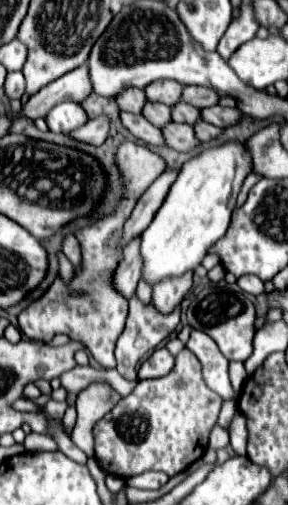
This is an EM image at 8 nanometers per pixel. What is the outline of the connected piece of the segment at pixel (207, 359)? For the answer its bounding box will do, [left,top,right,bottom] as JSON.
[186,328,236,400]

